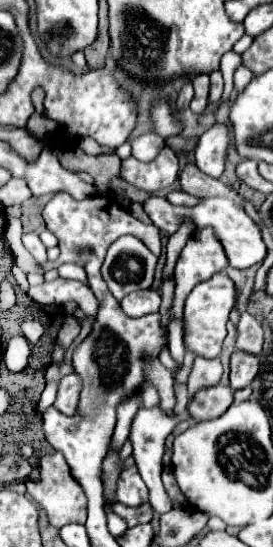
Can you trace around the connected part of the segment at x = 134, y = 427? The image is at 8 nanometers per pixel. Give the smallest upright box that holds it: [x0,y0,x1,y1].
[129,405,190,513]

